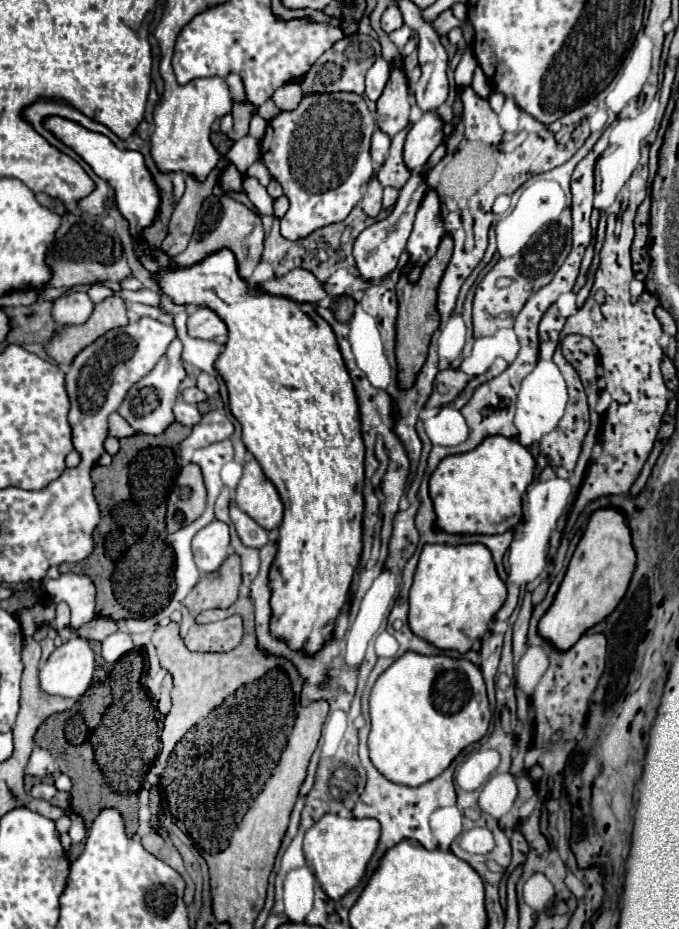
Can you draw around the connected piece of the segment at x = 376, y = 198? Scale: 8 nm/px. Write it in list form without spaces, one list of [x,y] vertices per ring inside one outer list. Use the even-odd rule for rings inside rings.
[[[372,177],[368,185],[364,187],[364,197],[362,197],[362,209],[368,217],[376,219],[382,211],[382,185]]]

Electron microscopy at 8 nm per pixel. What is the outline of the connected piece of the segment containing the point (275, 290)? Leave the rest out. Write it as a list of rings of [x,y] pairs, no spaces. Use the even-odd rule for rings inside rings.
[[[292,269],[282,277],[260,283],[258,289],[262,293],[292,299],[296,303],[318,303],[326,297],[322,283],[318,283],[316,277],[312,277],[312,273],[308,273],[306,269]]]

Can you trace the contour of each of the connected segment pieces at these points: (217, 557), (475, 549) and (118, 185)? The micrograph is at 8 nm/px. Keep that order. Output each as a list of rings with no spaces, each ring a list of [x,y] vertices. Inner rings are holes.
[[[212,521],[200,529],[192,539],[192,553],[202,573],[214,573],[220,569],[230,553],[230,531],[222,521]]]
[[[472,543],[472,545],[424,545],[420,553],[420,561],[416,567],[414,583],[410,587],[410,629],[414,635],[420,639],[432,643],[434,647],[442,651],[458,651],[466,653],[472,649],[476,639],[482,639],[498,613],[500,605],[504,603],[506,597],[506,583],[498,577],[492,555],[484,545]]]
[[[50,117],[50,119],[44,121],[44,125],[58,139],[62,139],[68,147],[72,147],[94,169],[94,173],[98,177],[106,179],[112,185],[114,195],[116,195],[116,205],[118,205],[120,213],[130,221],[130,233],[134,237],[138,237],[140,231],[154,221],[154,215],[156,215],[158,203],[160,203],[158,189],[156,189],[156,185],[152,181],[150,171],[144,165],[144,157],[138,151],[120,151],[118,147],[114,147],[110,143],[108,137],[92,133],[92,131],[86,131],[84,127],[80,127],[80,125],[72,123],[72,121],[60,119],[60,117]]]

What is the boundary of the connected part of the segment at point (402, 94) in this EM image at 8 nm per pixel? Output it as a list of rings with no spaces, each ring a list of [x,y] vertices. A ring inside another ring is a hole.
[[[390,65],[390,79],[378,99],[378,127],[386,135],[394,137],[408,125],[410,115],[410,97],[408,97],[408,81],[400,67]]]

